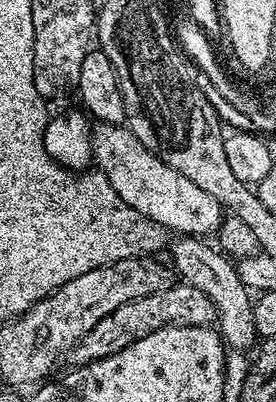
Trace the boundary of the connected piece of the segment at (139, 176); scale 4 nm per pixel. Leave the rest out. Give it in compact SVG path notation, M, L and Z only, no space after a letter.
M104 124L96 129L98 130L95 134L93 131L90 138L90 154L94 166L96 162L99 170L97 173L113 188L128 207L142 213L142 216L146 216L149 222L158 223L165 230L183 237L206 236L204 234L213 233L219 227L224 213L218 202L205 195L204 191L186 179L186 176L182 176L174 168L164 164L160 158L144 149L143 145L133 136L131 130L118 124Z

